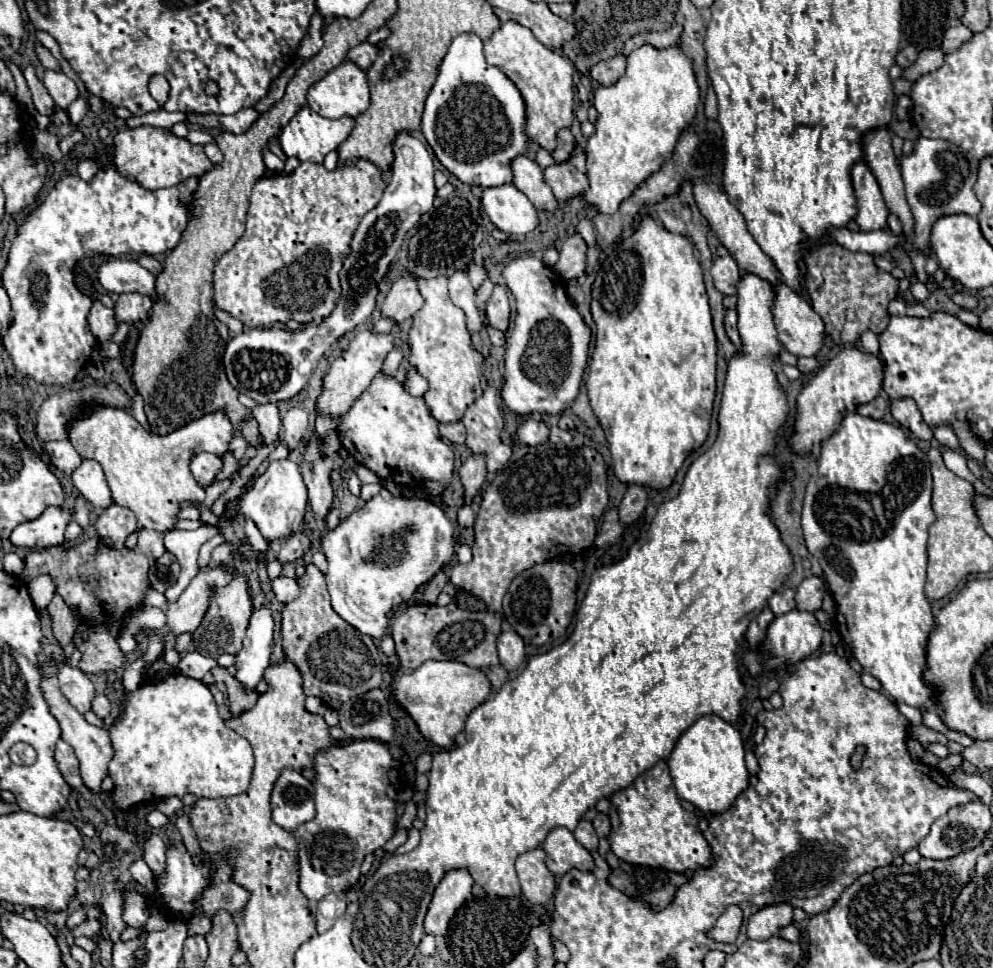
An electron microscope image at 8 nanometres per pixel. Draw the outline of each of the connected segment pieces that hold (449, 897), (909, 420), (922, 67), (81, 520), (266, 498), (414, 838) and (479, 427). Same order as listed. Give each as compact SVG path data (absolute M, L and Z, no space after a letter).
M465 869L449 871L443 877L443 881L437 885L433 893L433 899L425 917L425 931L429 935L447 937L453 913L457 913L457 909L465 901L469 901L471 887L473 887L473 879Z
M895 399L895 401L891 401L891 415L895 417L895 421L901 427L909 429L917 439L927 439L927 441L933 439L933 431L923 421L921 411L917 409L913 399Z
M925 49L925 51L921 51L919 59L909 69L903 71L903 77L915 81L915 79L921 77L921 73L931 73L931 71L939 69L943 65L943 57L945 55L941 53L941 49Z
M81 495L75 499L75 521L77 521L81 527L87 527L87 525L89 525L87 501L85 501Z
M289 459L273 461L267 467L267 471L255 481L255 485L245 493L243 503L239 505L239 513L249 517L257 525L265 541L269 543L277 539L285 539L295 531L299 531L305 509L307 509L307 489L301 479L299 465Z
M410 828L408 830L408 838L409 839L407 839L407 841L403 845L395 850L394 854L408 853L411 852L415 847L417 847L419 841L421 840L419 830Z
M486 380L483 397L469 405L461 419L467 427L467 447L485 455L487 471L499 471L511 457L511 447L501 441L504 418L500 411L498 394L491 380Z

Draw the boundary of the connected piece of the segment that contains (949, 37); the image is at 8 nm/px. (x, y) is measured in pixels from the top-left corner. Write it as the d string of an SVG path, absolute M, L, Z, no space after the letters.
M961 23L955 25L955 27L951 27L951 29L945 33L945 37L943 37L943 45L941 45L943 53L955 53L955 51L961 47L961 43L969 41L971 35L973 35L973 31L967 29L967 27L961 25Z

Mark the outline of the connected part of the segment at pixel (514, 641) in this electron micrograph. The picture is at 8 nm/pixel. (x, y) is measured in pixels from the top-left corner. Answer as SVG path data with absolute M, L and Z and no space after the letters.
M515 631L501 633L497 637L497 651L501 665L511 673L525 663L525 643Z

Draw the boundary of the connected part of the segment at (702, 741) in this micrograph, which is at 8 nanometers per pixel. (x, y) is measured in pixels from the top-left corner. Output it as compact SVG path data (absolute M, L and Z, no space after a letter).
M717 715L697 719L679 737L667 763L677 795L705 813L727 811L749 785L749 771L745 767L745 749L741 735L735 727L725 723Z

